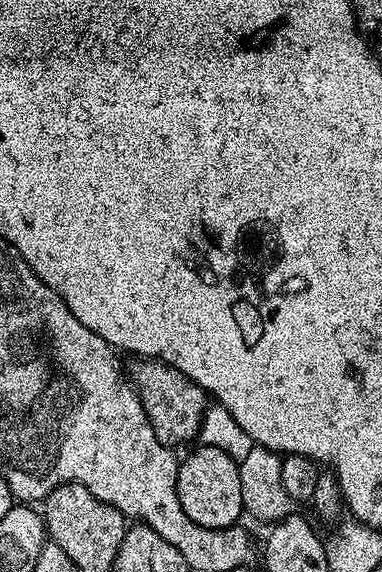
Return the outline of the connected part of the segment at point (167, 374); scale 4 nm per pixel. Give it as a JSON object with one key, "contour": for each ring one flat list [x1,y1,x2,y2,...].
{"contour":[[137,357,130,361,133,362,127,365,127,376,141,397,143,411,147,411,147,417,157,438,170,447,178,447,177,445,191,440,192,437,194,440,201,432,203,415,207,408,205,390,200,389,175,367,164,365,161,361,147,357]]}

